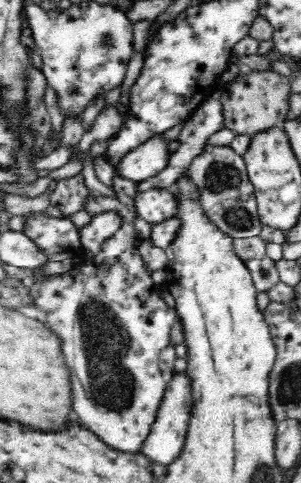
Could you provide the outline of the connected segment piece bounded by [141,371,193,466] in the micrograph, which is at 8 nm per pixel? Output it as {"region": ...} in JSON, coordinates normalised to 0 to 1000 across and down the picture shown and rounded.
{"region":[[[575,772],[555,787],[522,863],[502,882],[502,892],[488,909],[472,917],[468,936],[478,938],[502,954],[558,965],[605,932],[621,882],[638,853],[638,801],[631,799],[631,781],[608,772]]]}

